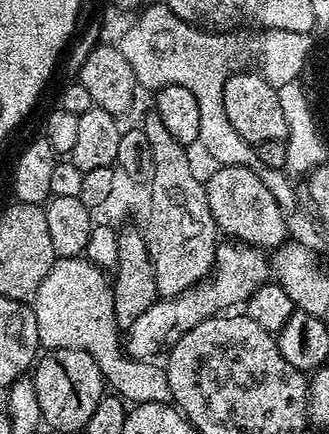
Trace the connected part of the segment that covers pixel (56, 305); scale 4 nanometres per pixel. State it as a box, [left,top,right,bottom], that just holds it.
[32,256,173,405]

